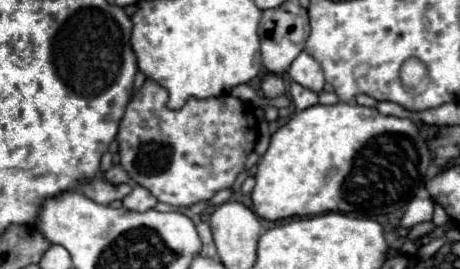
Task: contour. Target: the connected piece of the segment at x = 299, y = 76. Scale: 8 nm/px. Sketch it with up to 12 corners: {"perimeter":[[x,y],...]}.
{"perimeter":[[305,51],[287,73],[317,93],[325,85],[321,65]]}

